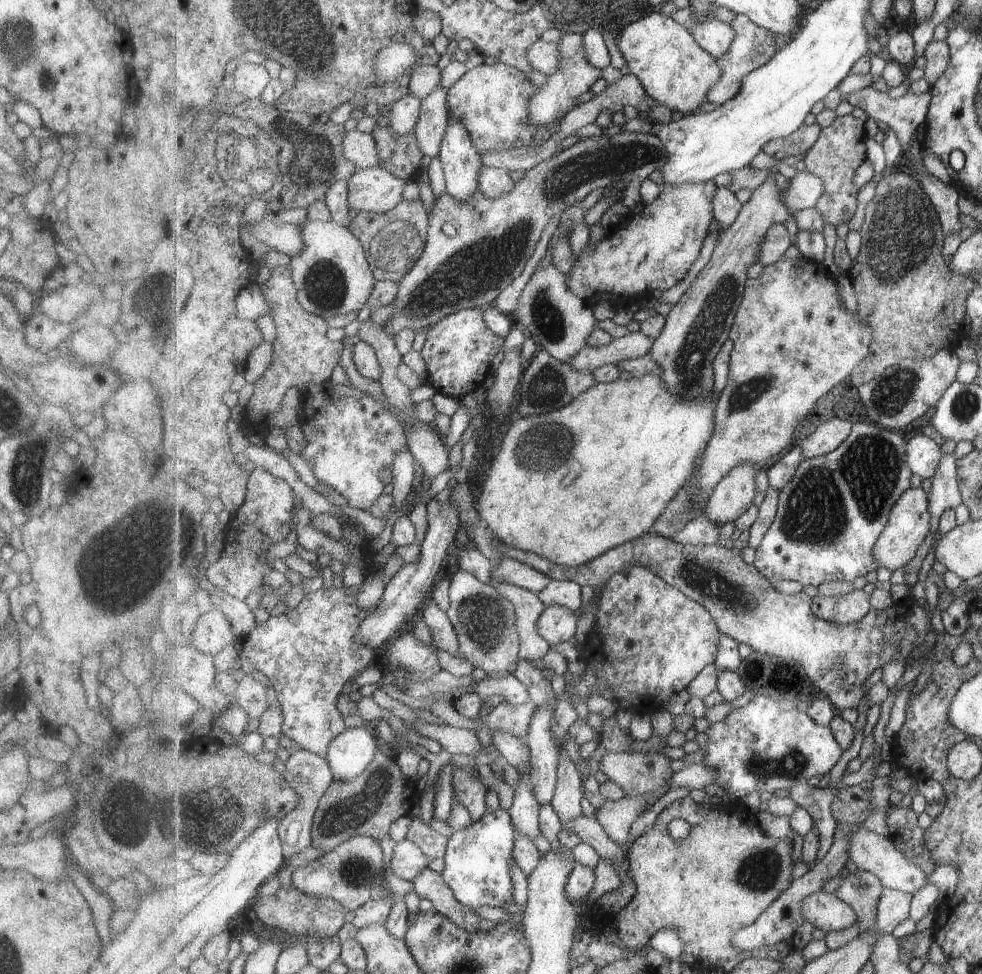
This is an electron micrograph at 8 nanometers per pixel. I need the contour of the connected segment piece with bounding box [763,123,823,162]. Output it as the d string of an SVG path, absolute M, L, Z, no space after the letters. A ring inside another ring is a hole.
M815 123L794 136L790 135L765 144L763 152L781 162L785 157L804 153L808 146L813 147L820 140L822 132L821 126Z

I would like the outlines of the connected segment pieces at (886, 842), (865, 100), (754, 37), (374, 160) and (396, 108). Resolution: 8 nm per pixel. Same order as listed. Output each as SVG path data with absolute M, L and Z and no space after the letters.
M857 826L851 834L851 860L855 863L857 870L873 872L879 877L883 886L896 889L905 893L915 894L917 890L928 885L928 875L910 862L905 853L896 848L897 844L889 836L881 836L873 830L867 830L863 826Z
M866 87L862 90L855 91L848 96L849 102L853 107L862 109L868 117L872 117L877 122L883 122L891 131L897 134L899 141L904 145L905 156L909 156L911 144L917 140L917 128L925 124L930 110L932 94L927 91L919 96L912 94L910 91L901 98L890 98L885 92L880 92L875 88Z
M738 15L733 22L730 23L736 33L736 40L733 40L732 47L724 56L719 58L719 64L723 76L717 84L713 84L713 88L709 88L708 102L723 105L729 102L739 94L745 76L748 76L755 68L761 68L773 60L773 56L777 55L777 42L775 36L768 29L759 27L751 21L746 15Z
M349 130L343 138L343 154L358 169L380 167L381 158L371 134Z
M411 93L392 104L389 126L395 134L407 135L414 133L417 127L422 101Z

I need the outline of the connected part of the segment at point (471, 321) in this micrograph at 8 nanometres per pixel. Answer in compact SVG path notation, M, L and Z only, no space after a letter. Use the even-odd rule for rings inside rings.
M489 306L463 309L425 331L426 343L421 352L429 374L427 383L438 393L462 400L488 380L491 362L501 352L505 342L489 329L488 322L485 321L485 310L489 310Z

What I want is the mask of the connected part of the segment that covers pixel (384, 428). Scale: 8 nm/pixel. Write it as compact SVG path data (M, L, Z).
M333 380L323 384L311 384L308 391L300 392L298 407L300 428L307 438L307 446L301 454L314 473L314 477L324 486L335 488L349 500L353 508L367 512L383 496L385 484L381 480L381 470L390 468L401 450L408 450L408 434L404 424L393 412L389 412L375 396L353 385L335 384Z

